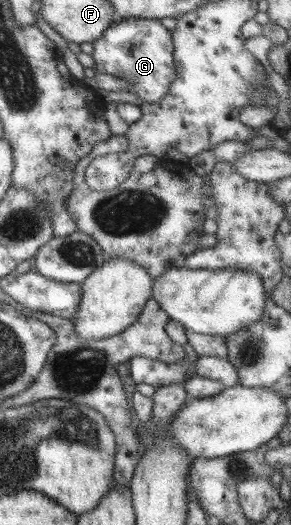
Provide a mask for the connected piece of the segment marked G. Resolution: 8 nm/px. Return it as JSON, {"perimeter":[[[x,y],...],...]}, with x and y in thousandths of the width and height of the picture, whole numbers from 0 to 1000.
{"perimeter":[[[436,32],[399,36],[354,67],[320,82],[320,101],[326,116],[326,137],[402,145],[436,156],[433,173],[467,179],[488,194],[533,198],[577,177],[581,164],[605,147],[605,128],[595,109],[595,65],[536,36],[485,36]]]}

